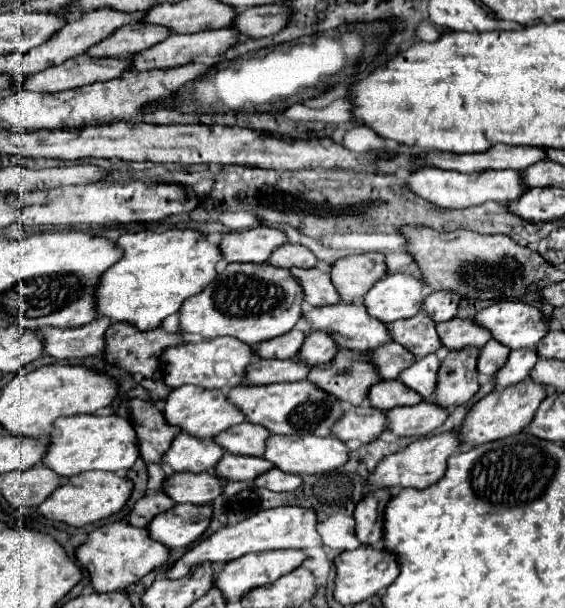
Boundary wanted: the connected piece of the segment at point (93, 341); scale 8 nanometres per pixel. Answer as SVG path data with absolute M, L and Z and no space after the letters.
M101 316L95 318L95 322L89 322L87 326L43 328L43 330L35 330L35 334L39 334L45 342L45 354L57 360L87 358L87 356L103 354L103 340L109 324L111 320Z

